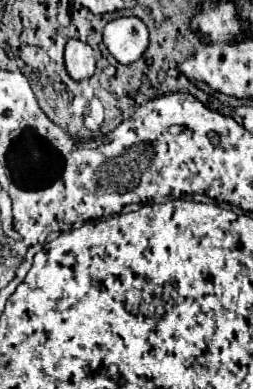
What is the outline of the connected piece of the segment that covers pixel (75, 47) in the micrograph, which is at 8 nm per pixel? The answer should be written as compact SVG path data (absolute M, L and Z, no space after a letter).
M68 40L64 50L64 62L70 78L84 80L94 74L94 50L80 40Z

